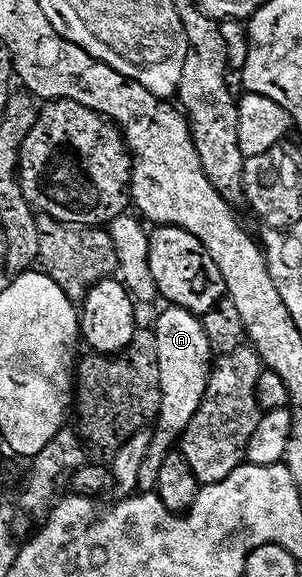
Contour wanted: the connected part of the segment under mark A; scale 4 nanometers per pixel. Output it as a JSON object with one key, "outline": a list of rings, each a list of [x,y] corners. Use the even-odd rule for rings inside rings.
{"outline":[[[178,306],[166,307],[153,328],[159,343],[161,400],[160,412],[152,427],[151,445],[139,471],[137,489],[140,493],[156,491],[164,461],[174,451],[203,402],[215,358],[210,348],[210,340],[207,339],[204,321],[187,309]]]}

